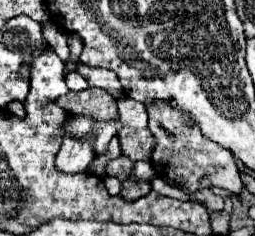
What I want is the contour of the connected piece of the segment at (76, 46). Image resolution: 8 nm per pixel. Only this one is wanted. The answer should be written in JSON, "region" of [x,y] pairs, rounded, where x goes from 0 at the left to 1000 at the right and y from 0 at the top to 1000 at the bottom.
{"region":[[[290,140],[267,144],[263,174],[275,208],[275,250],[255,267],[251,318],[259,318],[275,301],[298,297],[298,271],[325,208],[322,169],[314,165],[314,157],[306,157],[306,148]]]}

